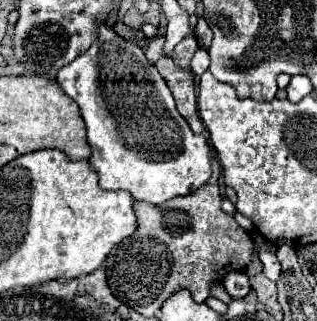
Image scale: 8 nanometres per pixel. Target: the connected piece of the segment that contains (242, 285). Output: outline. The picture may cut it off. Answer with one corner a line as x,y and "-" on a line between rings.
232,271
232,273
228,273
228,275
224,277
222,285
226,287
226,291
228,291
228,295
230,295
232,299
246,297
246,293
250,291
250,281
248,281
248,277
244,275
244,271

